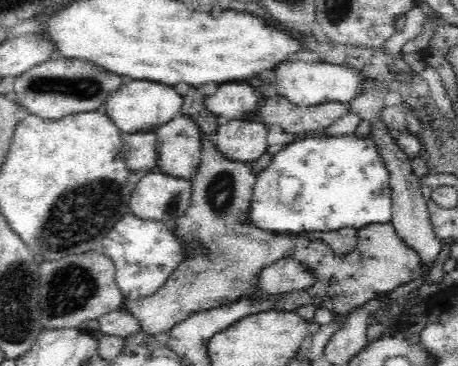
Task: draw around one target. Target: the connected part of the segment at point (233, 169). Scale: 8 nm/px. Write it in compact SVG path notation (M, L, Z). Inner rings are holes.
M202 138L201 162L190 180L192 186L192 202L190 207L176 219L175 240L179 246L190 244L194 248L192 257L182 256L181 262L171 271L167 279L161 283L161 288L153 291L149 296L139 296L139 298L125 298L122 309L126 310L136 319L137 325L145 335L159 335L173 329L177 324L187 320L191 314L202 313L205 310L223 309L234 305L242 299L265 299L265 303L274 306L273 310L293 310L305 305L314 305L316 308L326 308L333 316L345 316L358 307L363 307L371 301L379 301L380 297L401 285L415 280L421 271L421 255L411 246L407 246L395 231L391 223L367 225L357 232L358 245L348 255L335 255L327 243L321 239L305 239L305 237L295 237L294 233L277 233L277 231L267 232L254 226L249 221L250 202L256 174L248 163L231 161L225 158L213 142ZM293 256L312 274L312 283L305 291L283 293L277 297L264 294L258 289L257 281L259 273L263 268L285 258Z

